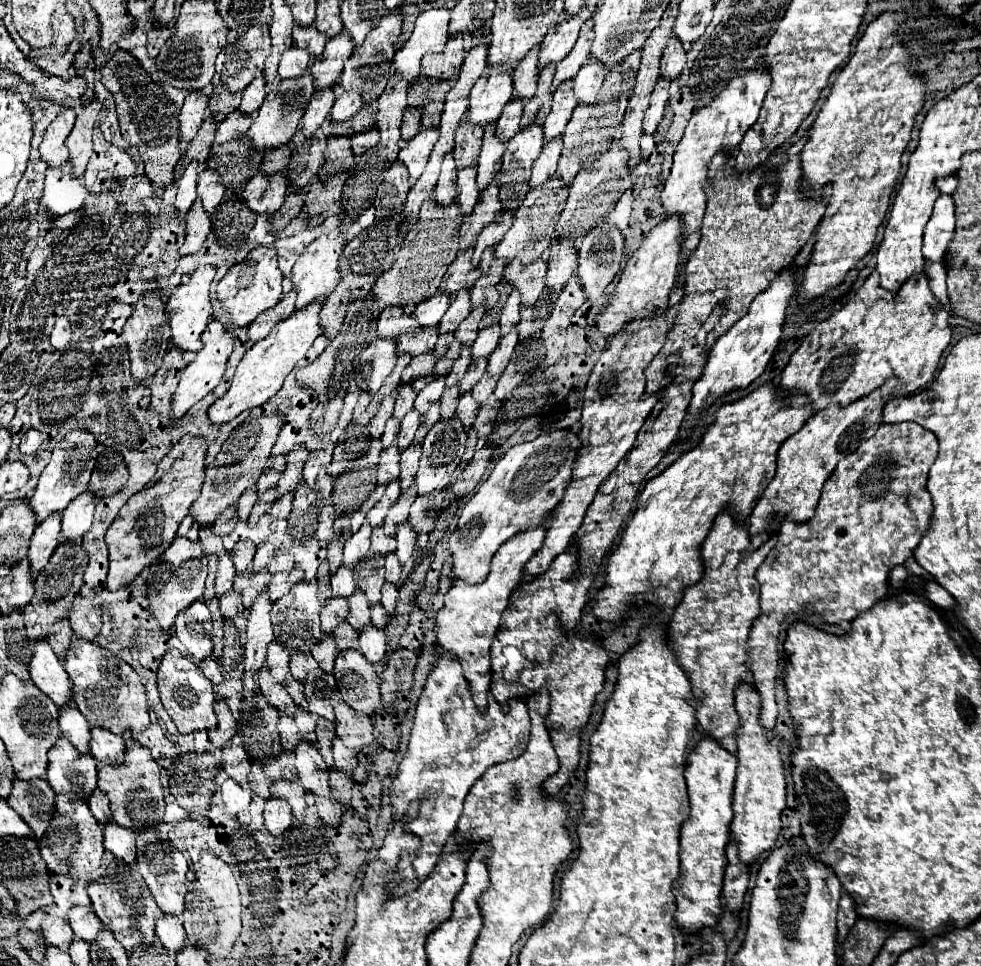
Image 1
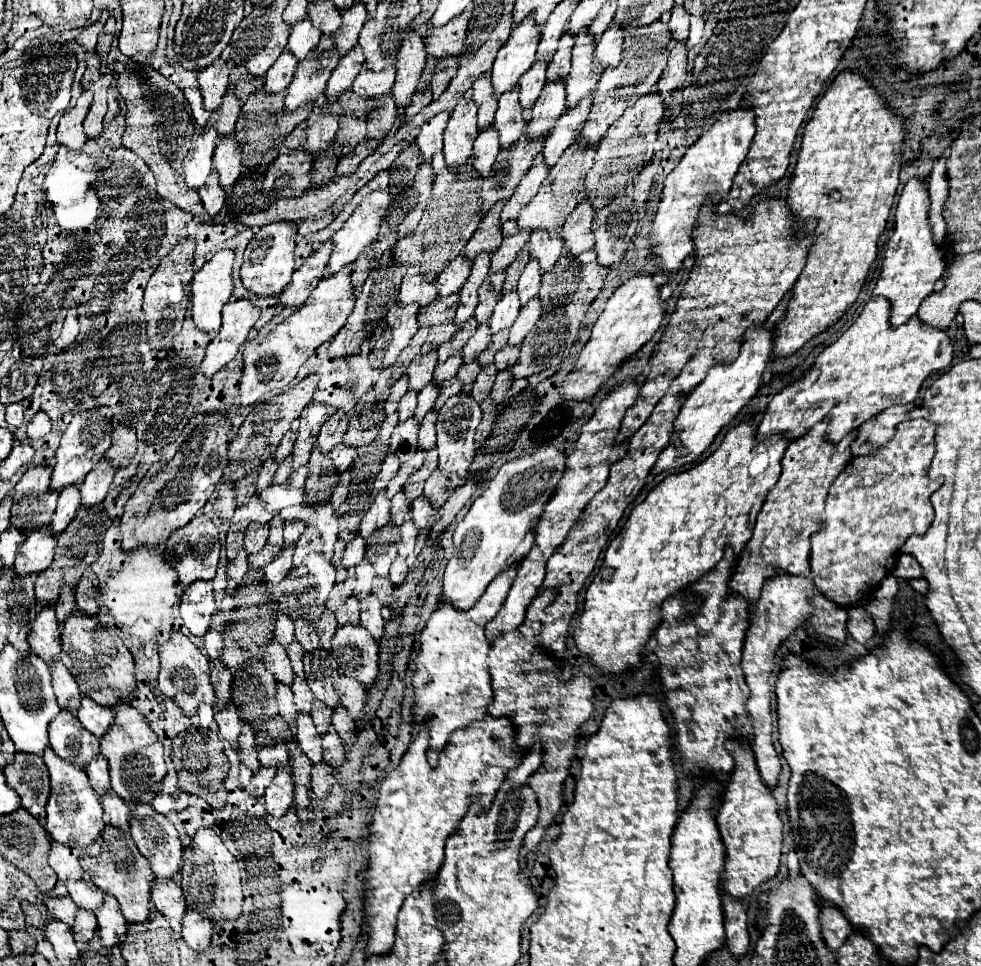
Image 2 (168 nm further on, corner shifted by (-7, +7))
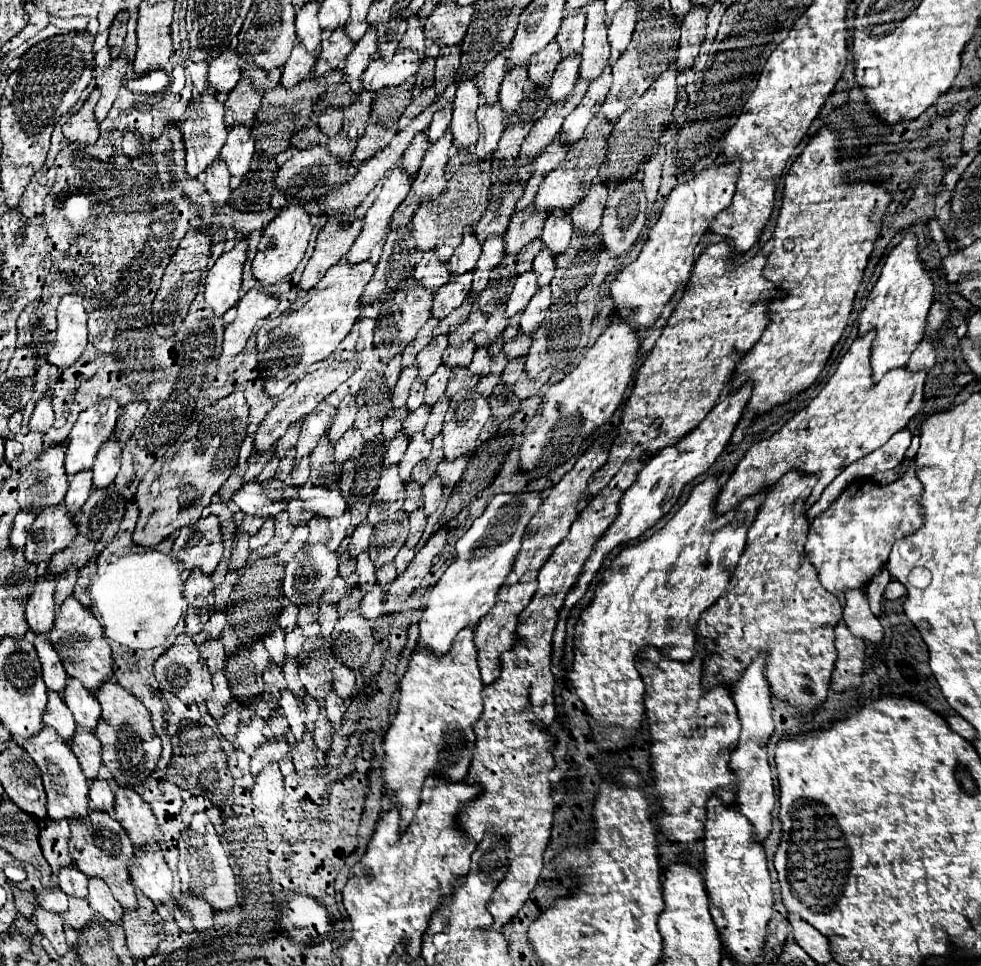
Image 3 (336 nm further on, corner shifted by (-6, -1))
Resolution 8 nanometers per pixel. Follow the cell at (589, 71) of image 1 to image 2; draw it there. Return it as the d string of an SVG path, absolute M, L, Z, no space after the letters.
M612 22L598 40L594 60L602 66L618 66L622 60L622 42L624 34L620 32L620 24Z

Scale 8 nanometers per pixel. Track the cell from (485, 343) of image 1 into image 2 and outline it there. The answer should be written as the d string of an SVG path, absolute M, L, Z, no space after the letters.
M512 290L512 292L506 292L502 296L502 300L496 304L494 308L494 314L490 318L490 332L496 334L500 330L506 330L514 324L516 316L520 312L520 298L518 298L518 292Z

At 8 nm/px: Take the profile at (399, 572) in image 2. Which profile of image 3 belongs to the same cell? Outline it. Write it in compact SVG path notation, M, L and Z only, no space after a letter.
M403 546L395 557L394 564L398 574L403 573L415 556L415 549Z

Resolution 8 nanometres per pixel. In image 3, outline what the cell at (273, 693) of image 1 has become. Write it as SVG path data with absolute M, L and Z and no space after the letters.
M277 634L277 636L269 636L265 640L265 646L269 650L269 656L273 660L273 664L281 666L285 662L285 646L283 646L283 634Z

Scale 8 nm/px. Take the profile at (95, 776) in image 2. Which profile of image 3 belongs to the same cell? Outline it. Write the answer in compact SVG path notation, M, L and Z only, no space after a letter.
M79 728L71 740L71 750L75 752L83 774L87 776L87 782L91 784L97 778L97 772L101 768L101 744L95 738L93 732L87 732L87 728Z

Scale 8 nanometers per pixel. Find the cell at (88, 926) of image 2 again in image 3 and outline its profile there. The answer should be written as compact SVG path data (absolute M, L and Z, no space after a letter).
M69 900L69 910L67 916L63 916L65 926L73 928L73 930L83 930L93 918L91 906L87 904L87 900Z

